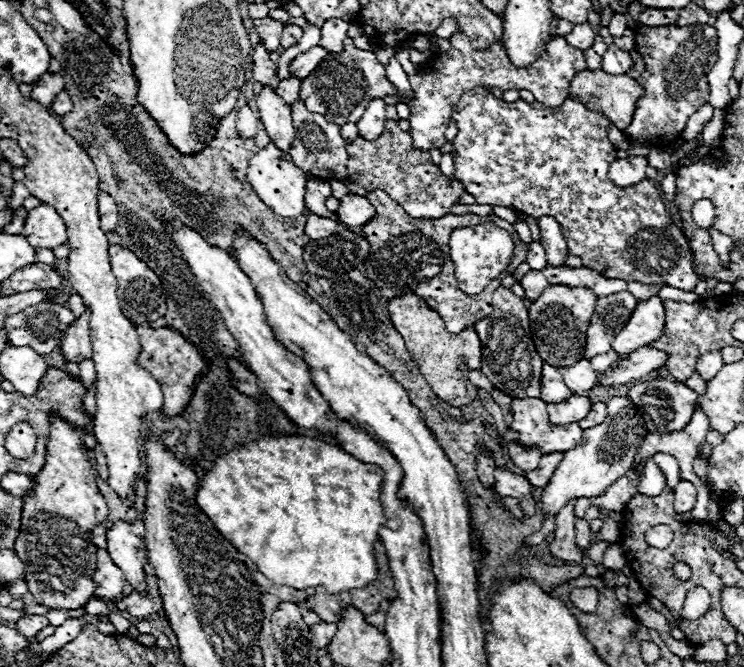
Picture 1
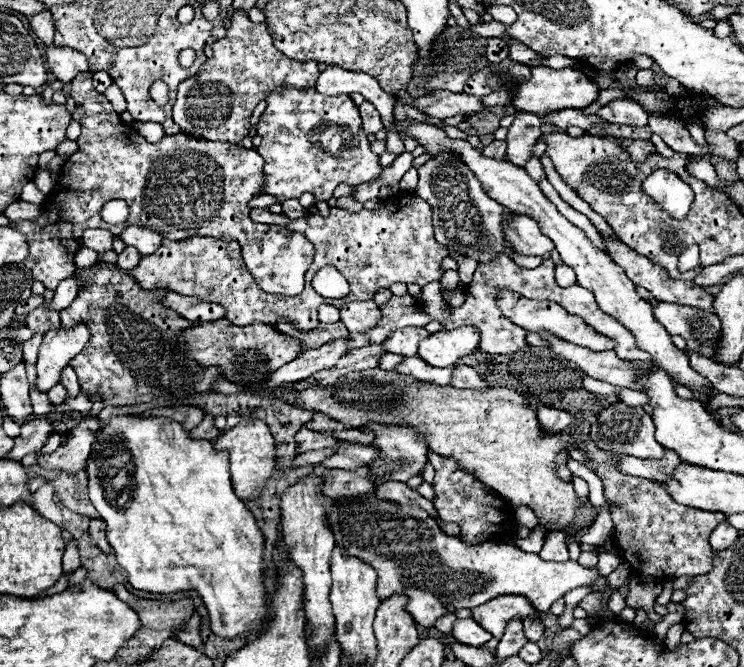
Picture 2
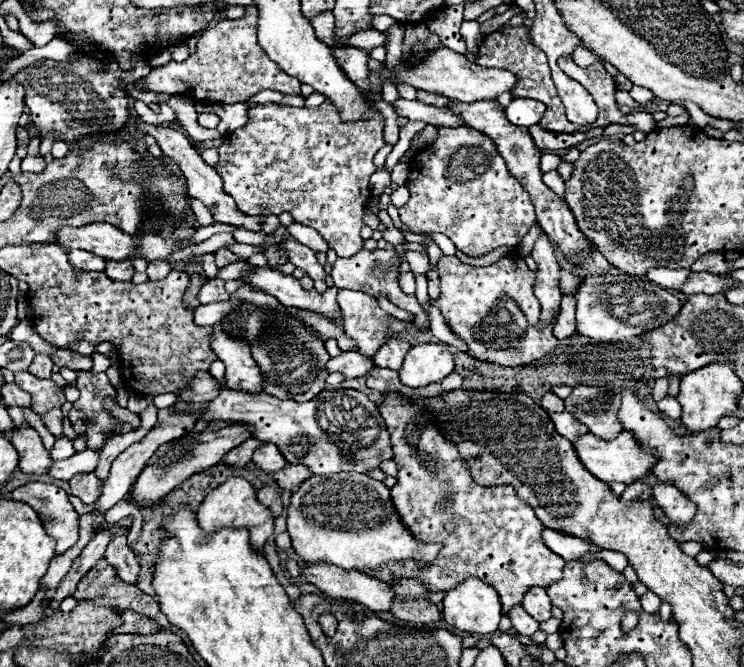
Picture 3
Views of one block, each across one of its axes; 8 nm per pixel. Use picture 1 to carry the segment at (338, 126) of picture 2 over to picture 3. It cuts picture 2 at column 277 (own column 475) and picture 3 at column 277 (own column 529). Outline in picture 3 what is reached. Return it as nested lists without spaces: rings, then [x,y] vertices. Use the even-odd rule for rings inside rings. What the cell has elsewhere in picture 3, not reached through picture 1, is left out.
[[[326,100],[322,106],[318,108],[294,108],[294,106],[286,106],[286,104],[262,104],[262,106],[254,106],[250,110],[250,120],[246,126],[234,130],[232,134],[228,134],[228,142],[222,144],[218,148],[218,164],[216,164],[216,170],[218,174],[222,176],[224,180],[224,192],[230,194],[238,208],[244,212],[244,214],[250,214],[250,216],[266,216],[266,214],[280,214],[284,210],[288,210],[292,216],[294,216],[294,222],[300,222],[300,224],[306,224],[306,226],[312,226],[314,230],[320,232],[320,236],[330,244],[332,250],[336,250],[336,254],[340,258],[348,258],[348,256],[354,256],[360,248],[362,248],[362,236],[360,236],[360,230],[364,228],[364,222],[362,222],[362,210],[366,208],[366,202],[370,200],[370,176],[376,172],[376,164],[374,164],[374,156],[376,152],[384,146],[384,138],[382,138],[382,130],[384,130],[384,118],[382,114],[376,114],[372,120],[364,120],[364,122],[356,122],[356,124],[344,124],[338,116],[338,110]]]

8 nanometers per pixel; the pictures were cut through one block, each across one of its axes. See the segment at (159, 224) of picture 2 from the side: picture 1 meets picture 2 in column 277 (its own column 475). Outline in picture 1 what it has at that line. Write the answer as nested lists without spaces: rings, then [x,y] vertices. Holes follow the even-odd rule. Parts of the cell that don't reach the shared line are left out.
[[[492,222],[468,228],[454,228],[450,234],[450,258],[454,262],[458,288],[466,294],[480,294],[490,284],[490,280],[498,278],[498,274],[510,264],[512,250],[514,242],[510,234]]]

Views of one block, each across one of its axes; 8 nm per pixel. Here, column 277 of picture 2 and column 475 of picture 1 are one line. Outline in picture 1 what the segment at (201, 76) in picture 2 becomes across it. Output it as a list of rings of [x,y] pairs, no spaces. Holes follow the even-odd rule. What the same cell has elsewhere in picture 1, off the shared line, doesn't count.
[[[456,32],[450,38],[452,48],[448,52],[436,52],[430,56],[426,68],[416,68],[414,76],[408,76],[412,86],[412,98],[404,100],[404,104],[410,108],[410,134],[412,144],[420,150],[432,150],[442,148],[448,140],[444,136],[444,130],[448,126],[450,114],[454,112],[454,106],[458,104],[460,96],[476,86],[480,88],[498,88],[498,90],[530,90],[534,98],[544,104],[546,108],[560,106],[568,98],[568,86],[574,74],[586,70],[584,62],[584,50],[572,48],[564,36],[552,36],[548,40],[548,48],[544,50],[544,56],[540,60],[532,62],[530,66],[516,68],[506,48],[500,42],[490,44],[486,50],[472,48],[468,36],[462,32]]]

